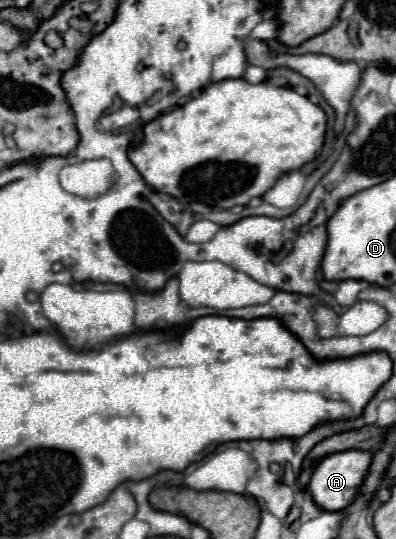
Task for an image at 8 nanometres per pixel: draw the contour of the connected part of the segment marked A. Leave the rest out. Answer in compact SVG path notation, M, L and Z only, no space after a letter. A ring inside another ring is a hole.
M346 450L346 452L336 452L336 454L322 458L318 462L318 466L314 468L310 484L308 484L308 490L312 494L314 504L328 510L328 512L344 510L358 494L358 488L368 472L368 466L370 466L370 458L372 458L372 454L362 452L362 450Z

